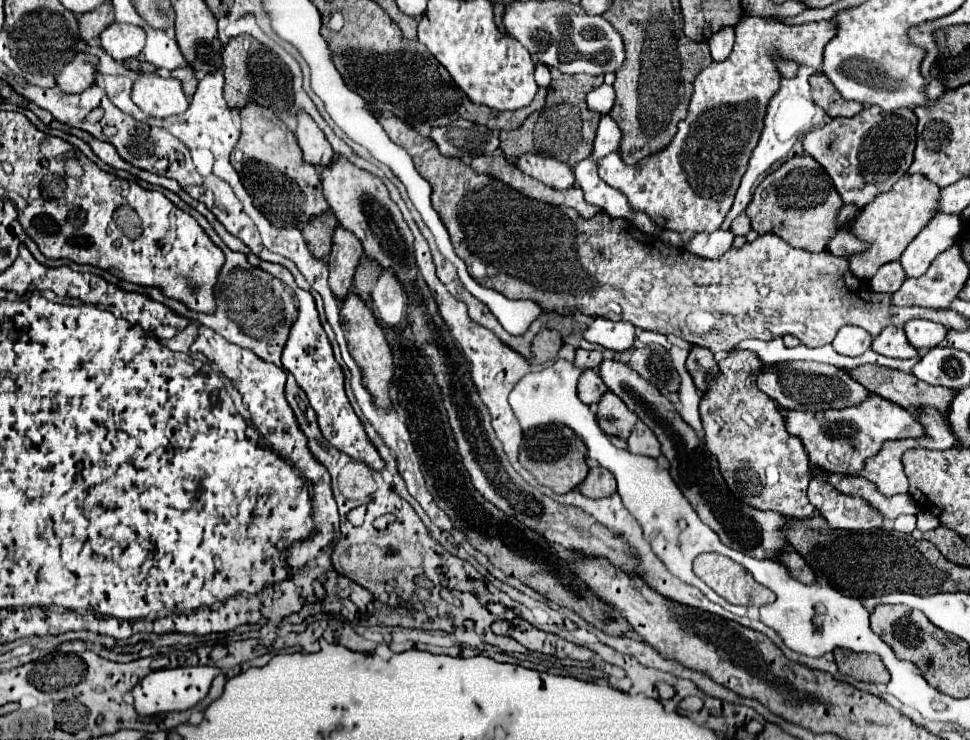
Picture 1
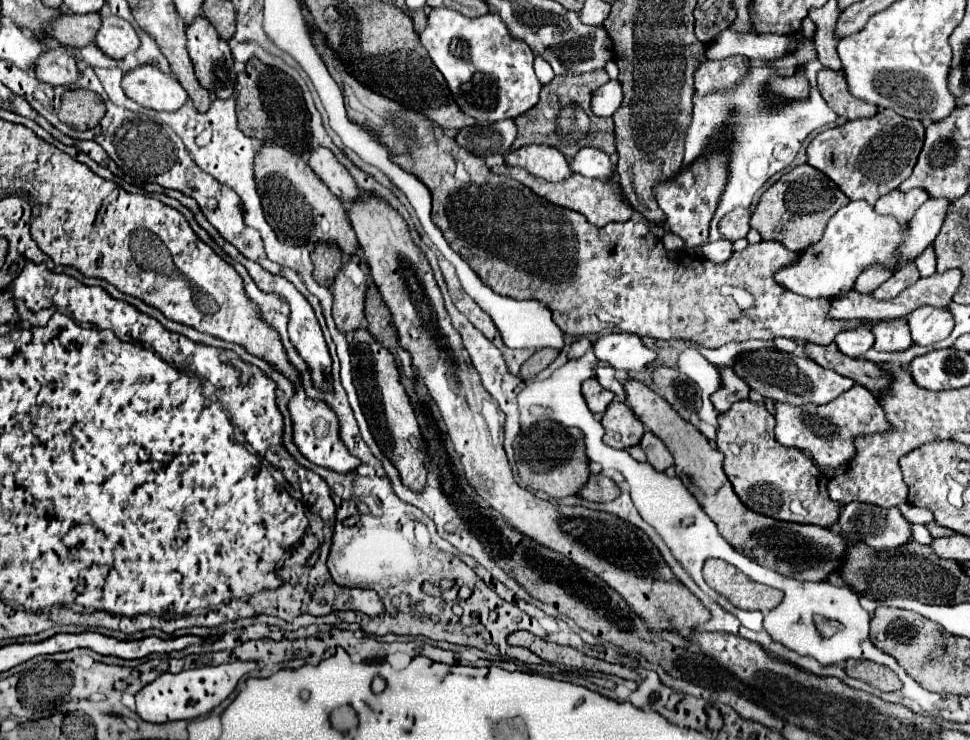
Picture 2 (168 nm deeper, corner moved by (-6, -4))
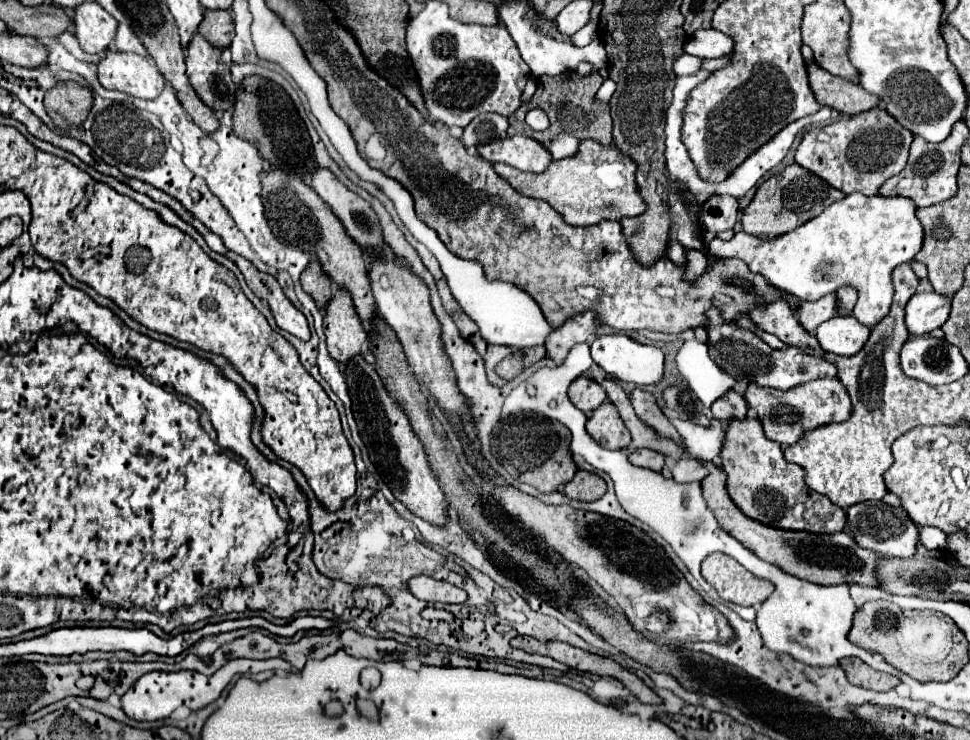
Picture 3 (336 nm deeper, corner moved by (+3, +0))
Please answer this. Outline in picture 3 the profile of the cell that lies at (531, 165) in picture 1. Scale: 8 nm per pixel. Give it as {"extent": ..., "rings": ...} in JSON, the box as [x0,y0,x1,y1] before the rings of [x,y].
{"extent":[479,135,553,173],"rings":[[[513,135],[487,145],[479,145],[479,153],[489,163],[507,163],[519,171],[529,173],[543,173],[553,161],[545,145],[523,135]]]}

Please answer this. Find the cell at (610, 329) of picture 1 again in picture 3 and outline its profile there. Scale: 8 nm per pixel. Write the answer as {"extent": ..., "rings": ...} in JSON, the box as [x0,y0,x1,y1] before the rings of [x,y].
{"extent":[591,333,663,385],"rings":[[[621,333],[599,335],[591,343],[591,357],[603,371],[607,371],[607,375],[613,375],[621,381],[649,385],[649,383],[657,383],[663,377],[663,351],[659,347],[653,347],[653,345],[637,343]]]}

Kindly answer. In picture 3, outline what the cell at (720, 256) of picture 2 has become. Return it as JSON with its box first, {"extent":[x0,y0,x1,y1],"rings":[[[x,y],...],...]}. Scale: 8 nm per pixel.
{"extent":[705,193,923,329],"rings":[[[851,193],[779,239],[765,243],[741,231],[735,233],[731,241],[721,241],[719,237],[707,241],[705,253],[717,259],[743,259],[753,273],[763,275],[771,285],[793,293],[803,301],[817,301],[843,285],[851,285],[859,291],[853,315],[859,323],[873,329],[891,309],[891,271],[897,265],[911,261],[921,249],[923,225],[915,213],[917,207],[907,197],[865,197],[861,193]]]}

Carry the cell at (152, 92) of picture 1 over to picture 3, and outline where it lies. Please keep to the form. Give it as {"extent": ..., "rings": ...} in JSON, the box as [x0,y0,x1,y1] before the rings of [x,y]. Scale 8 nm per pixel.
{"extent":[97,53,165,99],"rings":[[[111,53],[97,65],[99,81],[113,91],[139,99],[157,99],[165,87],[155,63],[135,53]]]}

